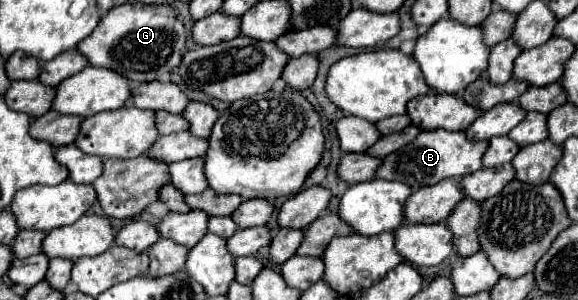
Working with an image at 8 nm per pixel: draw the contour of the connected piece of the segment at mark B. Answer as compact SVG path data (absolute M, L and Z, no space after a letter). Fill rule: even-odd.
M443 129L435 131L421 131L415 141L407 143L403 149L389 153L383 157L379 169L375 171L375 179L387 179L387 181L401 181L409 185L413 191L435 185L443 179L459 179L469 173L475 173L481 169L481 157L487 149L487 141L467 141L463 131L451 133Z

